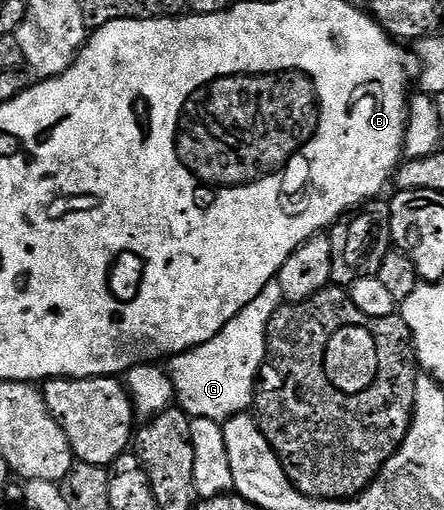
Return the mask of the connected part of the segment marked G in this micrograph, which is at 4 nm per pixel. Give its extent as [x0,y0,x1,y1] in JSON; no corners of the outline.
[168,282,284,422]

